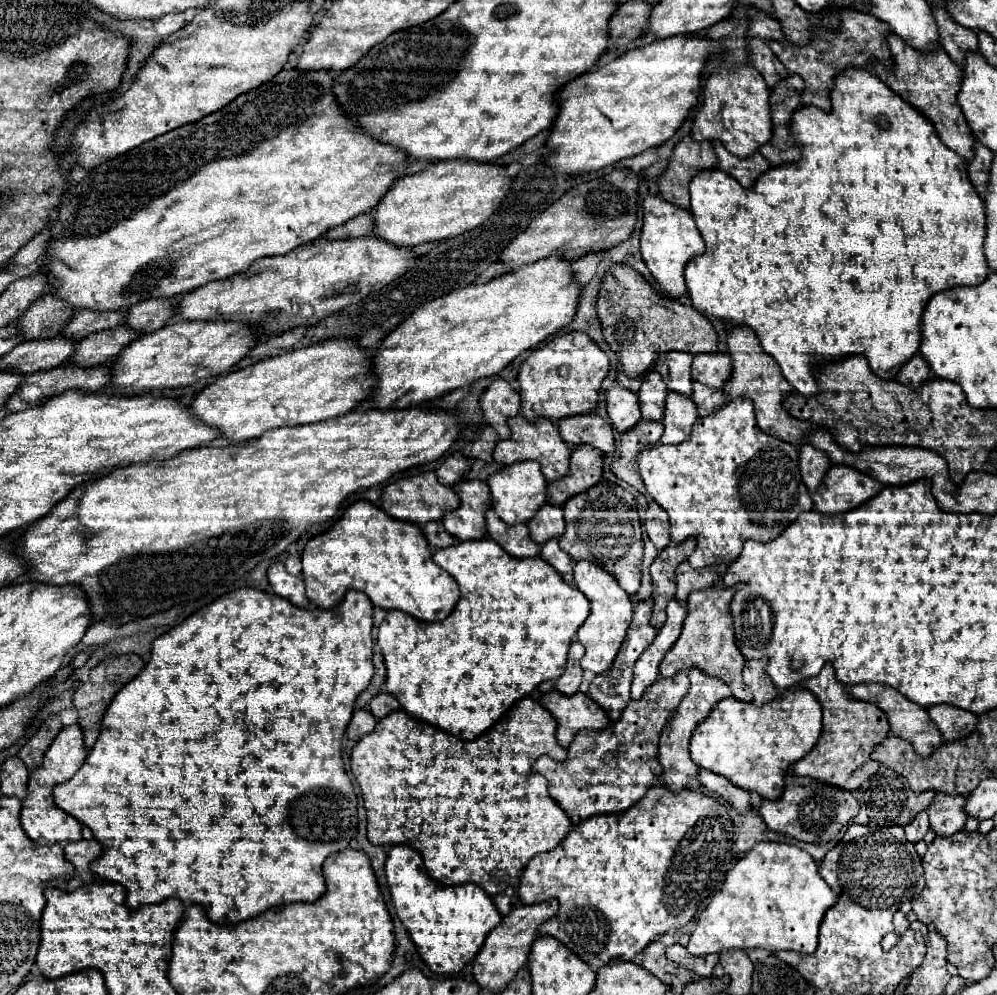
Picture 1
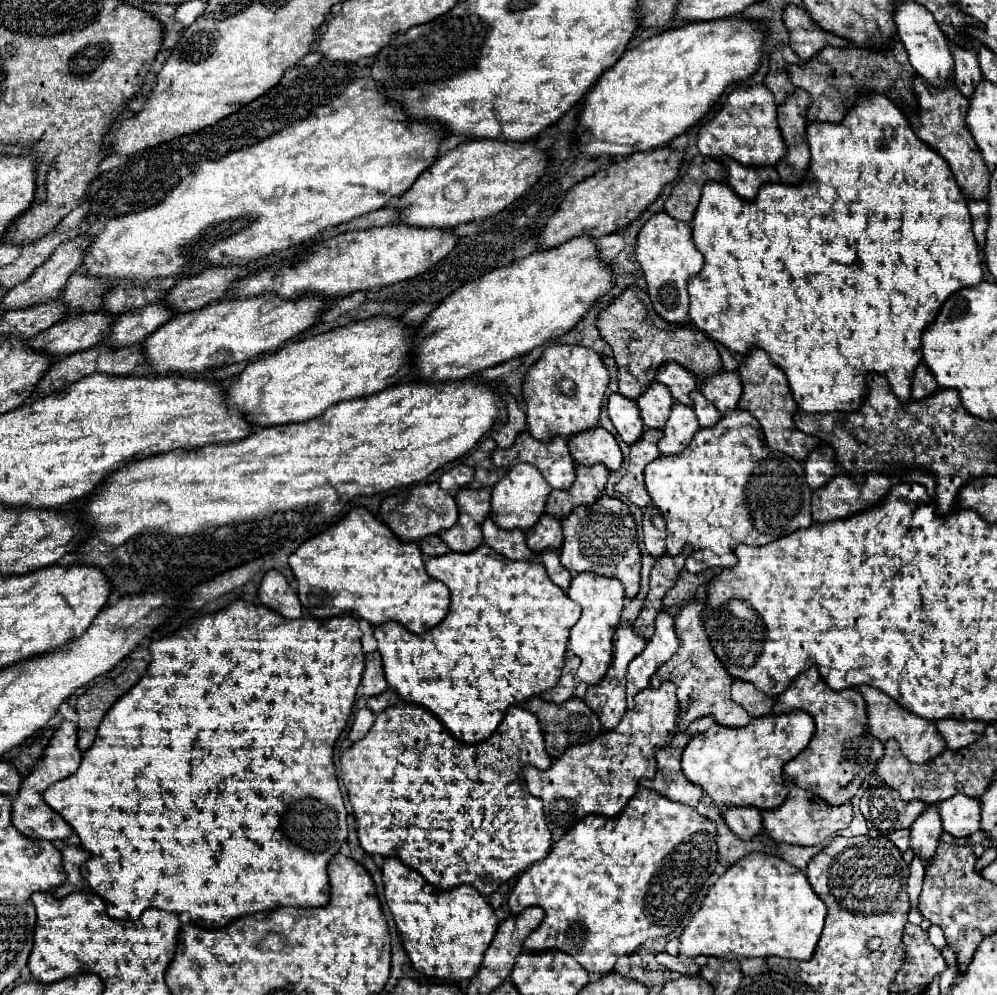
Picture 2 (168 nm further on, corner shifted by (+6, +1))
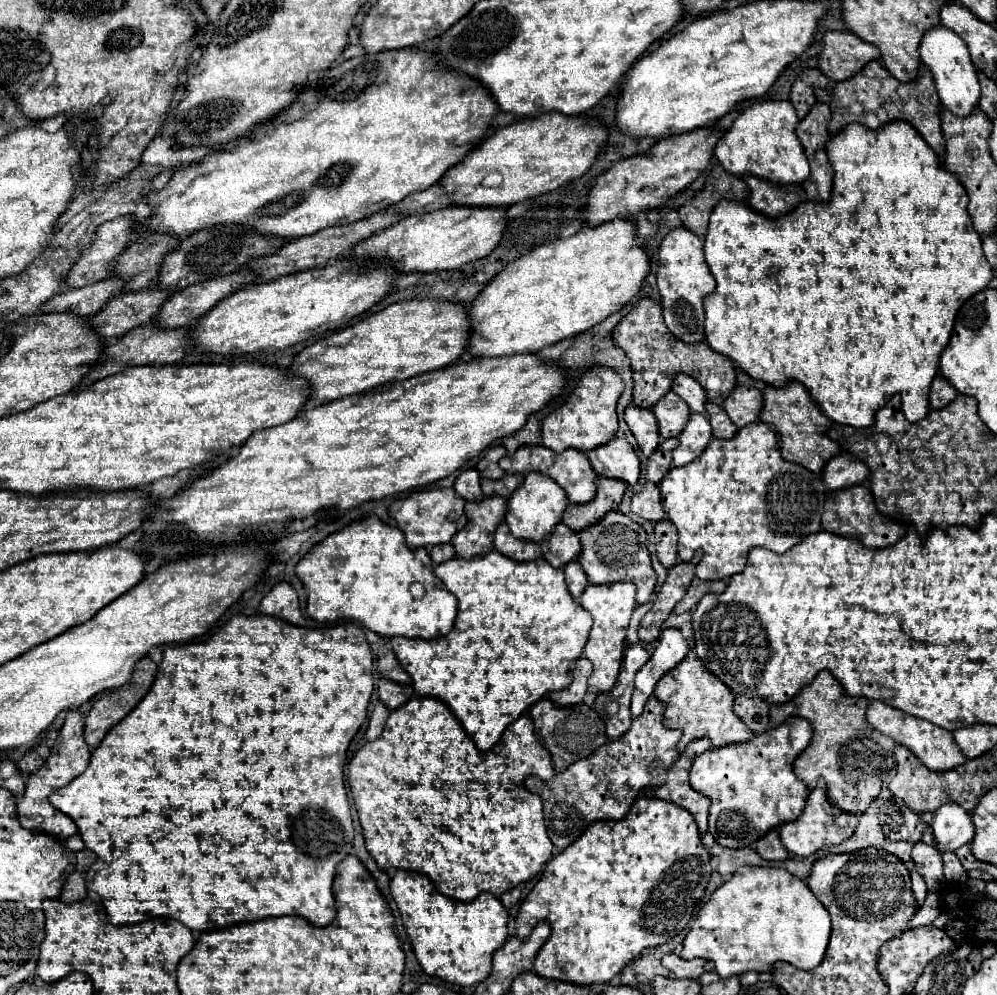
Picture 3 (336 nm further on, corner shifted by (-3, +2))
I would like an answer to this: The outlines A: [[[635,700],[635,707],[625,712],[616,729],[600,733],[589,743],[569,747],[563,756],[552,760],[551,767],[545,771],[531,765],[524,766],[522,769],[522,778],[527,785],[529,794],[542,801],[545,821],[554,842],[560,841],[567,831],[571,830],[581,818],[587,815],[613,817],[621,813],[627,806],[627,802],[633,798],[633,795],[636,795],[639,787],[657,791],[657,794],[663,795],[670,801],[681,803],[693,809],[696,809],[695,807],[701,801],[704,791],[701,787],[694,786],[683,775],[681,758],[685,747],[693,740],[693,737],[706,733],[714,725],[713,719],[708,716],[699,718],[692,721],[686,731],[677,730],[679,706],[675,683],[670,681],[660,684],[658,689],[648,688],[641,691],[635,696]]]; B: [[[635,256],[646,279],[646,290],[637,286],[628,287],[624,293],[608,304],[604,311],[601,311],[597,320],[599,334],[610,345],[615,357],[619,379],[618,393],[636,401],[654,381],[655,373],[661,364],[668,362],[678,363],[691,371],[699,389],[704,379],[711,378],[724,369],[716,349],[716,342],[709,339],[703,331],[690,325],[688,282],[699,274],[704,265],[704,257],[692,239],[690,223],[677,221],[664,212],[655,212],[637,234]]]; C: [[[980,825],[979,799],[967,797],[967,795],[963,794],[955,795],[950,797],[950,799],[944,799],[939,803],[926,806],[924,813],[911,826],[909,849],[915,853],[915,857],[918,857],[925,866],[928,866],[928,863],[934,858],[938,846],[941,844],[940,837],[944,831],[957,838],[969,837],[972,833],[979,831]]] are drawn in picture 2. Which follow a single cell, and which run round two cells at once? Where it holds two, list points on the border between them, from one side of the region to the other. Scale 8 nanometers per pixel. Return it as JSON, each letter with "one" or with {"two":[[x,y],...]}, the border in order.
{"A":{"two":[[676,729],[666,745],[655,752],[656,772],[653,777],[644,777],[639,786]]},"B":{"two":[[646,290],[652,309],[663,320],[672,325],[689,325]]},"C":{"two":[[936,804],[940,819],[940,829],[943,832]]}}

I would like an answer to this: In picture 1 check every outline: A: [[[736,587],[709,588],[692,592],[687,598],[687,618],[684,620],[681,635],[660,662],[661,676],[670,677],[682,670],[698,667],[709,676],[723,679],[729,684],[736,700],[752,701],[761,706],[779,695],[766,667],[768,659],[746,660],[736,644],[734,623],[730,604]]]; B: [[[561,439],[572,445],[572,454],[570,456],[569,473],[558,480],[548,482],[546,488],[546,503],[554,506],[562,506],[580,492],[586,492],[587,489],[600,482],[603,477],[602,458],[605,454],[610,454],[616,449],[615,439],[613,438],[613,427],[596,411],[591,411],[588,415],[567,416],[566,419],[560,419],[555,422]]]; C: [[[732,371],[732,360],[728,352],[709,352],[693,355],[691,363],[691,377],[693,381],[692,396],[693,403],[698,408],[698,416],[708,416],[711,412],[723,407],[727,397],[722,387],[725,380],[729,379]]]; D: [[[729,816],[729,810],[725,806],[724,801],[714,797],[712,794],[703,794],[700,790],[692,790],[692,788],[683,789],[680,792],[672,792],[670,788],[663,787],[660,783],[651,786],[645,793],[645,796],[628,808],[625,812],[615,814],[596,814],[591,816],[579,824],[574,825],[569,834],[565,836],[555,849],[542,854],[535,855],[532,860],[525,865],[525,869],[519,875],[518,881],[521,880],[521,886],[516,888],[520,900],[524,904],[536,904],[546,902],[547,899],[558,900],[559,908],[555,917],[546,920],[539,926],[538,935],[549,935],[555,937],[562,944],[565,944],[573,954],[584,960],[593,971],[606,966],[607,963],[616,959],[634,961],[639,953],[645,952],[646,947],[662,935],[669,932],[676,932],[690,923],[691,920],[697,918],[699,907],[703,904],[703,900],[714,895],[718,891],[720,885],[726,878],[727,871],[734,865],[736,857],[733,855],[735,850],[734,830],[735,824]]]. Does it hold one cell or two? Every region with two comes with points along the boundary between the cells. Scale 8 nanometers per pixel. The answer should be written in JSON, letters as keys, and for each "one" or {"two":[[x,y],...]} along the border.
{"A":{"two":[[748,661],[742,668],[741,676],[742,681],[751,692],[752,700]]},"B":{"two":[[573,448],[579,443],[586,443],[605,453]]},"C":{"two":[[693,381],[698,380],[704,385],[722,389]]},"D":"one"}

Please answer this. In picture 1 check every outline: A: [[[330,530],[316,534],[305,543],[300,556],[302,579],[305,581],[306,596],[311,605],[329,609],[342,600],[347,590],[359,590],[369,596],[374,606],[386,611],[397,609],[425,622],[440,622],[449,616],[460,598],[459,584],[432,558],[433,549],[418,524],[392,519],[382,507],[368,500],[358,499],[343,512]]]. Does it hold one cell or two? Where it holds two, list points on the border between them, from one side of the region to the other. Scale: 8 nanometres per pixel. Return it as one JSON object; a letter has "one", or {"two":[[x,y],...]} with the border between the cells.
{"A":"one"}

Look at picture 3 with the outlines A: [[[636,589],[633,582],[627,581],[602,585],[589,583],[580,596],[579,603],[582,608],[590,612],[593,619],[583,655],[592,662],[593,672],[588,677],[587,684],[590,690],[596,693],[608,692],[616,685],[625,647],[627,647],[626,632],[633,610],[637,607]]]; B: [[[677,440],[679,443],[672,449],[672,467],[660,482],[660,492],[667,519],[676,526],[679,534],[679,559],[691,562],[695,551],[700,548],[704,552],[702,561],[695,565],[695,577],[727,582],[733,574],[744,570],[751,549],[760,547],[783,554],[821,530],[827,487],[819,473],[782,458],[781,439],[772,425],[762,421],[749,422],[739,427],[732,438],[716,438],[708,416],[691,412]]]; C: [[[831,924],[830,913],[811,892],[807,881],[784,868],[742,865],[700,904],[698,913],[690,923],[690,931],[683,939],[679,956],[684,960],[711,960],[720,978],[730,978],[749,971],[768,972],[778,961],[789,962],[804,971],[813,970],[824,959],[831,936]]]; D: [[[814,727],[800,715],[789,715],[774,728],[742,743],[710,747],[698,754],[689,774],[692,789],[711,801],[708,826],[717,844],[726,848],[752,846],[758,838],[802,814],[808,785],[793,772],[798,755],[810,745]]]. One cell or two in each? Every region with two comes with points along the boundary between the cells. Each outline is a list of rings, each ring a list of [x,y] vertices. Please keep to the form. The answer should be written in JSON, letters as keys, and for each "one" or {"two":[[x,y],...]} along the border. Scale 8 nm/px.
{"A":"one","B":{"two":[[713,437],[692,461],[684,465],[674,465],[672,467]]},"C":"one","D":"one"}

